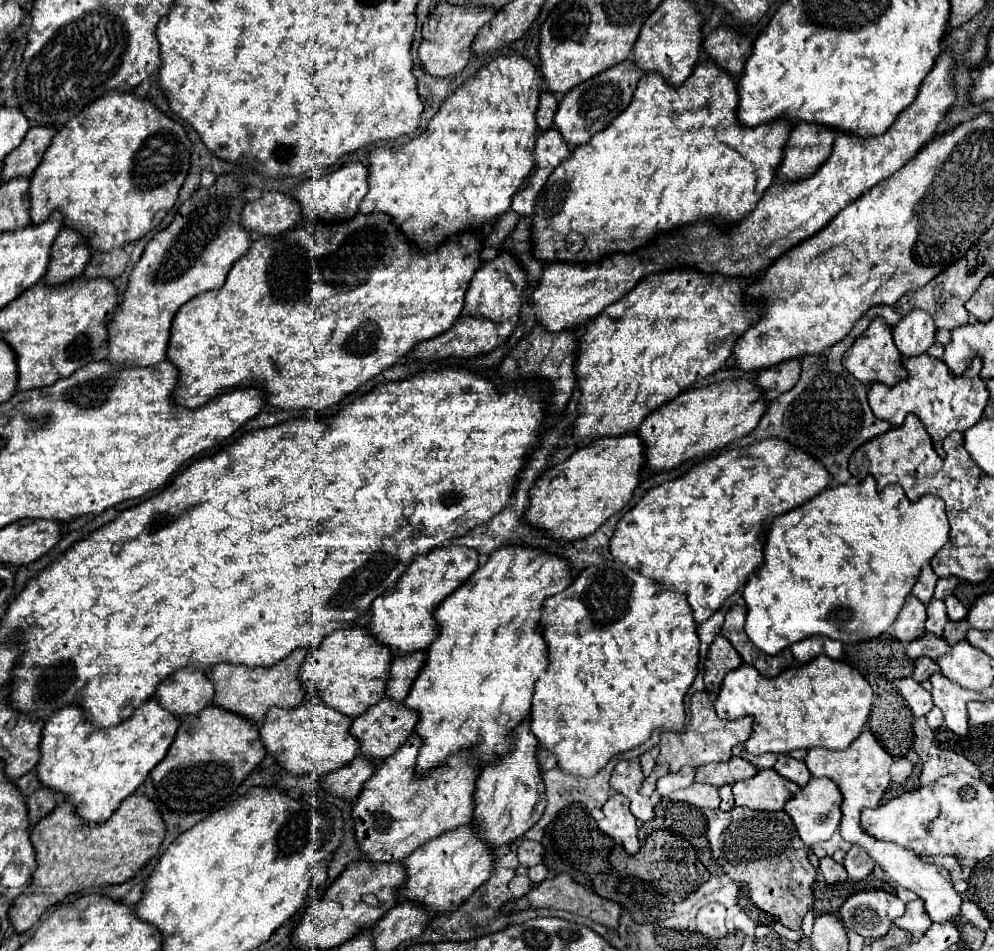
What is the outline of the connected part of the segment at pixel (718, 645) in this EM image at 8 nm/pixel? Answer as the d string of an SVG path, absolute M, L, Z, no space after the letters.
M717 634L713 644L709 646L707 660L705 660L705 676L703 676L705 690L711 690L713 694L717 694L725 674L739 668L741 664L743 664L743 660L735 652L735 648L727 642L727 638L723 634Z

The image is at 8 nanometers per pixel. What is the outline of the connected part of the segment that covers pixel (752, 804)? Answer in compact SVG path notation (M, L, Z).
M761 770L757 776L733 784L735 806L753 810L783 810L785 802L799 790L797 784L779 776L775 770Z

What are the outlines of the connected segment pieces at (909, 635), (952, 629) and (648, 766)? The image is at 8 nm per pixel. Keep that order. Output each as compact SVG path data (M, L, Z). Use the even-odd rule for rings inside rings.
M907 596L893 624L893 634L901 642L911 642L925 632L925 606L915 596Z
M961 620L961 622L947 622L947 626L943 630L943 638L947 640L949 646L955 646L957 642L961 642L965 638L967 628L969 628L969 624L965 620Z
M655 746L655 748L651 748L649 752L645 752L645 754L639 756L639 762L641 762L641 768L643 768L643 774L645 774L645 776L651 774L651 770L653 770L653 766L655 766L655 760L657 760L657 752L659 752L659 748Z

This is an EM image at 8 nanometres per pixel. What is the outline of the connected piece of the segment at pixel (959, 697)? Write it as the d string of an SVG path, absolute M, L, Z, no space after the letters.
M941 672L931 676L933 684L933 702L945 714L945 724L955 734L967 734L969 730L969 716L967 716L967 702L977 698L975 692L959 688L959 684L947 680Z

